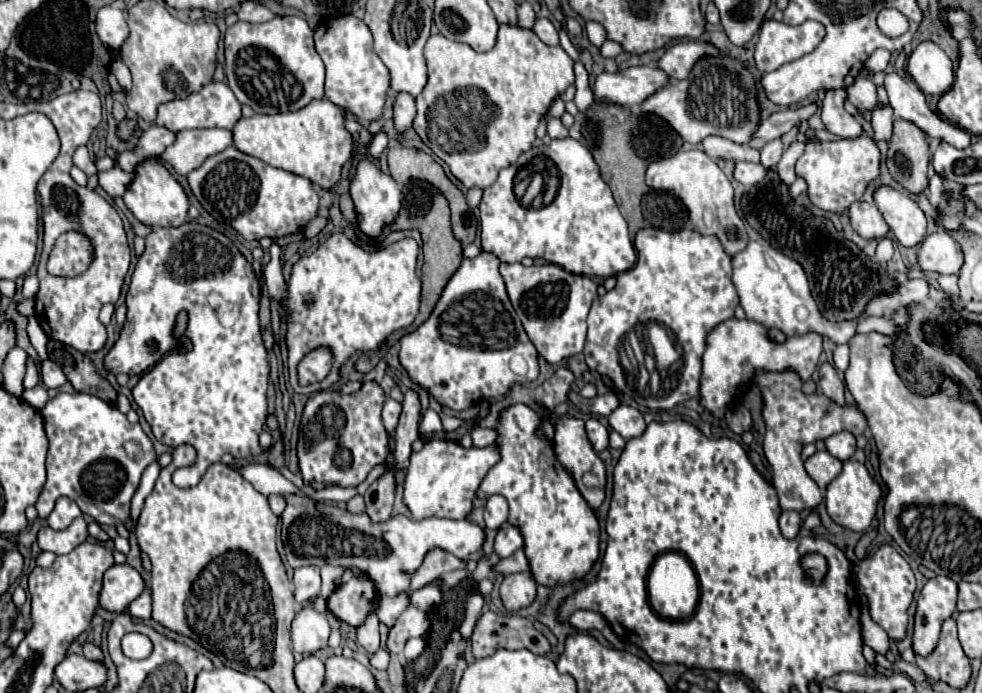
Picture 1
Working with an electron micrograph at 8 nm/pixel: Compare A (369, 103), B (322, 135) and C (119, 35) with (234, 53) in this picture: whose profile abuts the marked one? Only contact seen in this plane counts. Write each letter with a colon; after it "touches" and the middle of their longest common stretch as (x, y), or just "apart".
A: touches (321, 60)
B: touches (291, 110)
C: apart

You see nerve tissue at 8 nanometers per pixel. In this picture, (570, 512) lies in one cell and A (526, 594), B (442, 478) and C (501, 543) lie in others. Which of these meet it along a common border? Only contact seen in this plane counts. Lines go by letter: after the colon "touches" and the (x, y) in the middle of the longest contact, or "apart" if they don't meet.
A: touches (532, 576)
B: touches (490, 469)
C: touches (519, 531)

